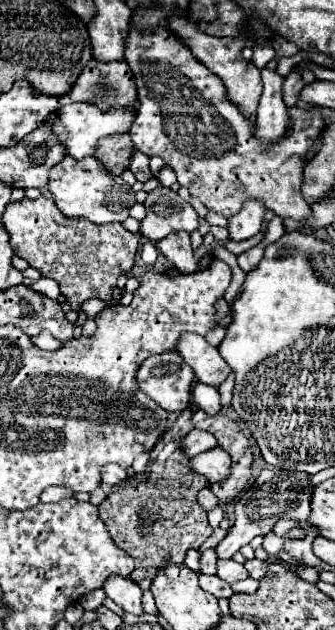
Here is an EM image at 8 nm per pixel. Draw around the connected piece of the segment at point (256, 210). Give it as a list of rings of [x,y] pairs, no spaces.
[[[249,200],[245,202],[245,206],[241,208],[239,214],[235,214],[233,218],[229,218],[229,238],[231,240],[247,240],[255,234],[259,234],[261,224],[263,224],[263,214],[265,214],[265,206],[261,206],[261,202],[257,200]]]

